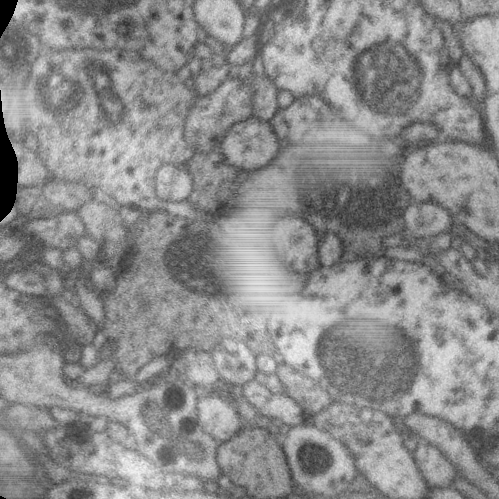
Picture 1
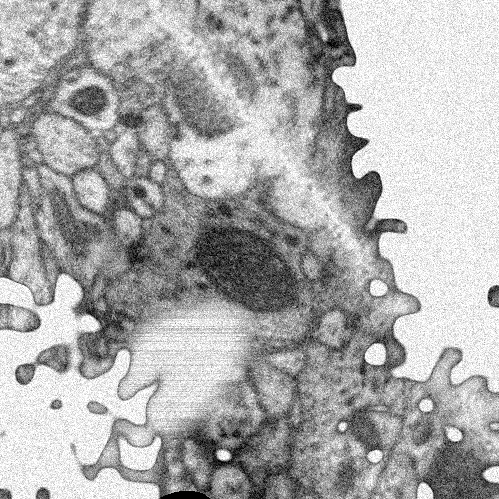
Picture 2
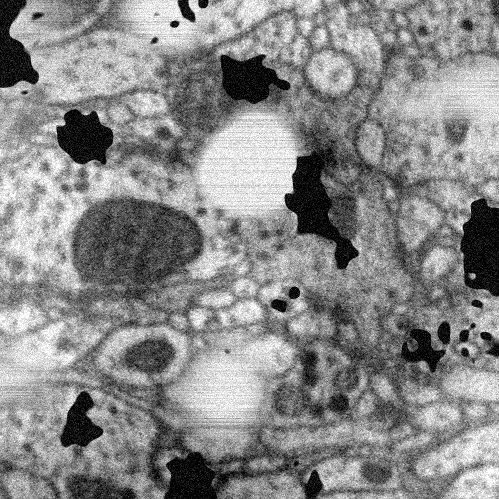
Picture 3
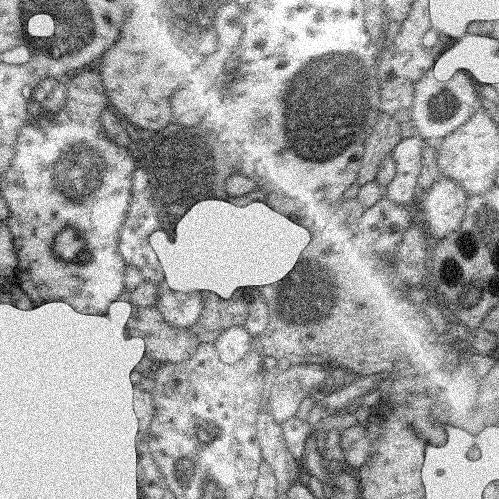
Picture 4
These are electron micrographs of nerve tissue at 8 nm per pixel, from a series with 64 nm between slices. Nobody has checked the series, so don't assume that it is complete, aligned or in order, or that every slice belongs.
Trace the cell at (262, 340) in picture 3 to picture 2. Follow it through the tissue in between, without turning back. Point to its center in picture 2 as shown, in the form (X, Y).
(90, 188)

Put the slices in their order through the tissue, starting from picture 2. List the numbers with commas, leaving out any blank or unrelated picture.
2, 1, 4, 3

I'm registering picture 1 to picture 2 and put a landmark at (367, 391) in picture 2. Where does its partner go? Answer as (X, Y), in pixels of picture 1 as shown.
(138, 111)

